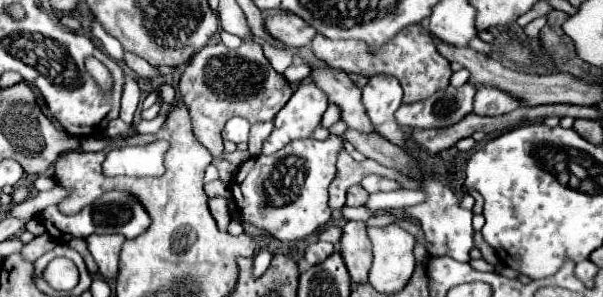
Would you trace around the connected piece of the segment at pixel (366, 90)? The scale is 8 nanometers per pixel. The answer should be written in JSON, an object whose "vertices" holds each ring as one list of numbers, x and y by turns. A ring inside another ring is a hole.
{"vertices":[[392,76,370,78,370,82,362,88,362,102,374,132,378,132,398,148,406,148,408,138,394,118,394,112,402,104,400,82]]}

